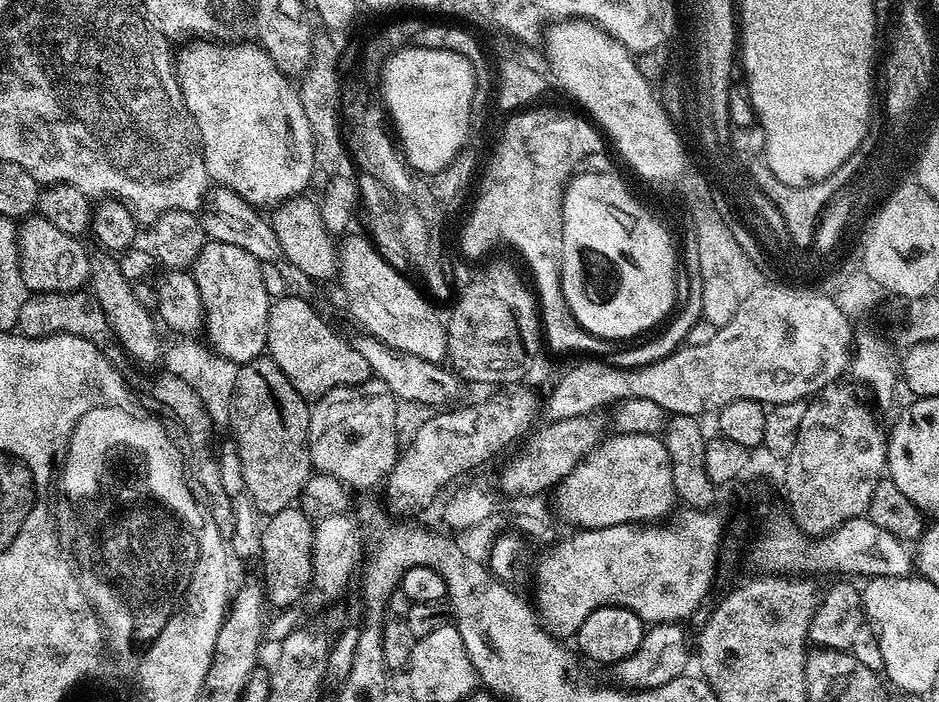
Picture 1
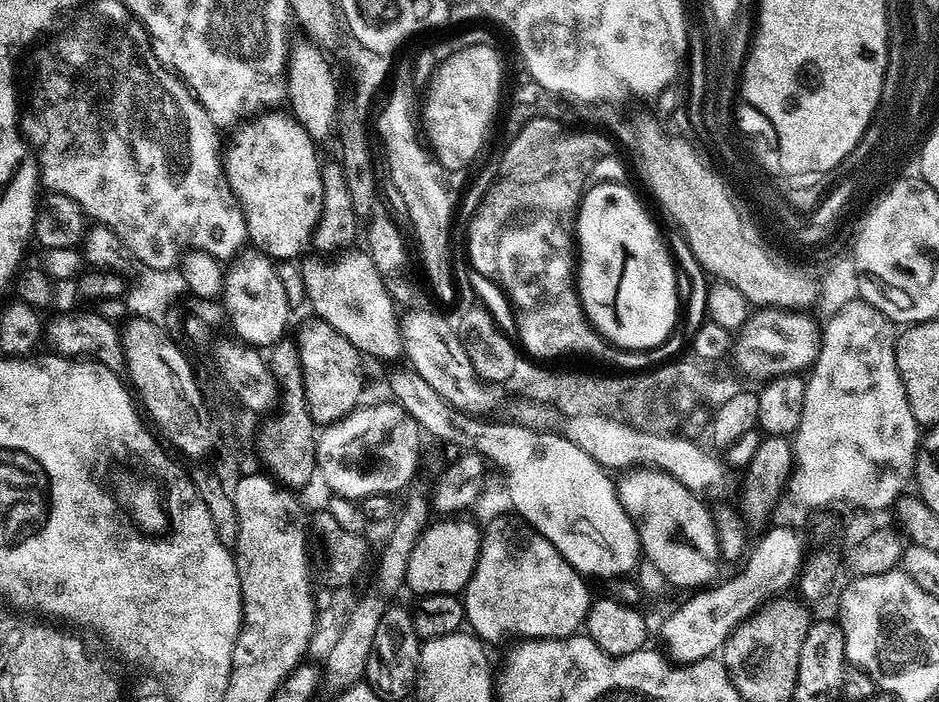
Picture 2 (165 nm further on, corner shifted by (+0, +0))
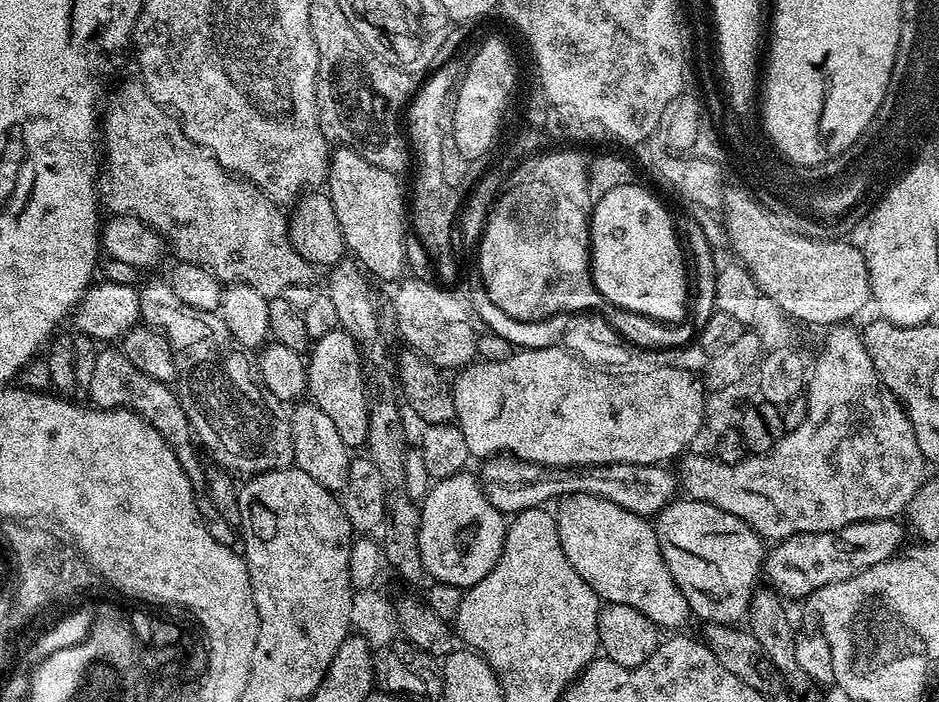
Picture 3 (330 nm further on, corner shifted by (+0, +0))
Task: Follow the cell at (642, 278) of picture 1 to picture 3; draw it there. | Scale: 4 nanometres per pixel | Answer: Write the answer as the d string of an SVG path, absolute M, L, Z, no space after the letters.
M640 182L618 186L600 200L595 201L590 225L590 255L592 280L596 291L616 308L625 308L636 316L649 316L664 324L676 324L690 312L690 272L686 267L686 252L678 235L677 225L672 224L664 204L651 196Z

